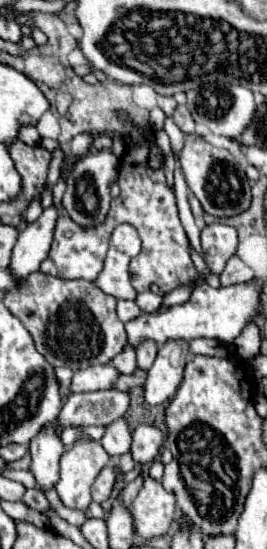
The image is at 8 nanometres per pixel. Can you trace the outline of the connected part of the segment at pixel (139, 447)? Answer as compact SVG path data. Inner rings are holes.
M138 425L132 431L132 447L130 447L132 459L142 465L152 463L162 447L162 441L164 441L164 435L160 429L150 425Z

